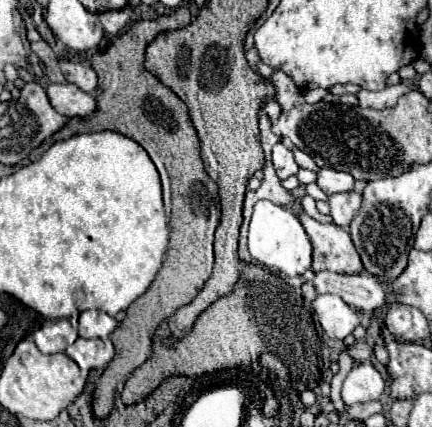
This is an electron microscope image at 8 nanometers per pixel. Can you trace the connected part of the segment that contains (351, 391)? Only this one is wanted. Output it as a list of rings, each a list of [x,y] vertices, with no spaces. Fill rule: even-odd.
[[[358,363],[352,367],[352,371],[346,375],[342,385],[342,399],[346,405],[358,405],[366,401],[376,401],[386,383],[382,375],[366,363]]]

